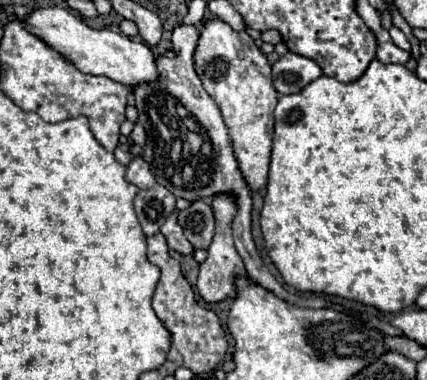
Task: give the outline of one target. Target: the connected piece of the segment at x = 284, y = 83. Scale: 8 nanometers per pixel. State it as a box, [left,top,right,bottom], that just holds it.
[272,52,322,94]

